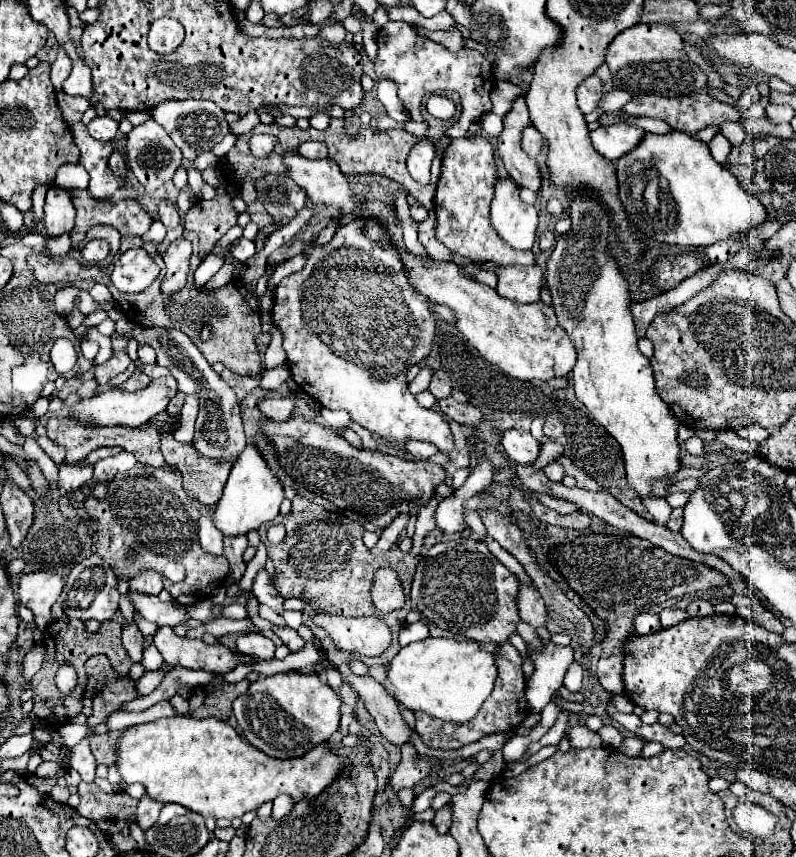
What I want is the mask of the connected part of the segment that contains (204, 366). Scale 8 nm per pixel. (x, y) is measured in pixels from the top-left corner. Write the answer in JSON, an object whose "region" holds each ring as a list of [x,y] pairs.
{"region":[[[135,327],[127,337],[135,337],[139,343],[151,345],[157,351],[157,365],[167,367],[171,371],[171,375],[177,379],[179,391],[183,391],[185,395],[199,397],[199,417],[197,417],[195,437],[193,437],[195,449],[199,453],[205,453],[207,457],[235,461],[237,455],[247,445],[243,425],[241,425],[241,409],[237,403],[237,395],[221,379],[221,375],[213,371],[213,367],[205,361],[205,357],[193,345],[193,341],[177,329],[163,329],[163,327]]]}

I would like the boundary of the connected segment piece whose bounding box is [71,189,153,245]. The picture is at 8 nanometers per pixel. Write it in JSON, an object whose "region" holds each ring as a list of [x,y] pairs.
{"region":[[[87,189],[71,190],[76,210],[75,229],[71,233],[71,243],[79,245],[85,241],[85,233],[93,225],[111,225],[123,235],[143,235],[149,231],[153,219],[149,213],[135,201],[123,199],[121,203],[103,203],[93,199]]]}

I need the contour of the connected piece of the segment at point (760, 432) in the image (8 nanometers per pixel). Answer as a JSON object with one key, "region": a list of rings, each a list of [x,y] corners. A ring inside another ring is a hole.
{"region":[[[761,425],[741,427],[741,429],[737,429],[737,435],[743,437],[743,439],[749,439],[749,441],[757,441],[757,443],[761,443],[761,441],[765,441],[769,437],[769,433]]]}

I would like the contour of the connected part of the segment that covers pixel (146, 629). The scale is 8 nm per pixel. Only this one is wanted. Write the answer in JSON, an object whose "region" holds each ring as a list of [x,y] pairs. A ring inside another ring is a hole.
{"region":[[[137,611],[134,612],[133,619],[135,623],[137,623],[140,631],[144,636],[154,635],[156,633],[155,631],[158,628],[157,624],[148,622],[147,620],[143,619],[143,617],[141,617]]]}

